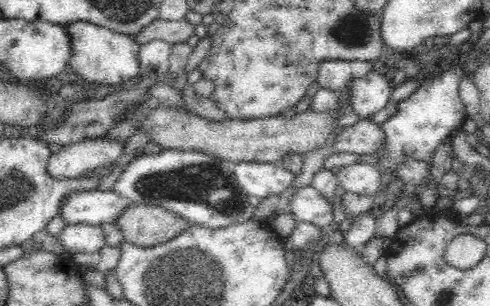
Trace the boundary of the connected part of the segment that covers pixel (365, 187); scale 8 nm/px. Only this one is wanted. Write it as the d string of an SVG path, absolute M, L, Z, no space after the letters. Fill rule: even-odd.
M356 162L339 167L336 180L344 192L375 197L381 195L380 172L368 163Z

